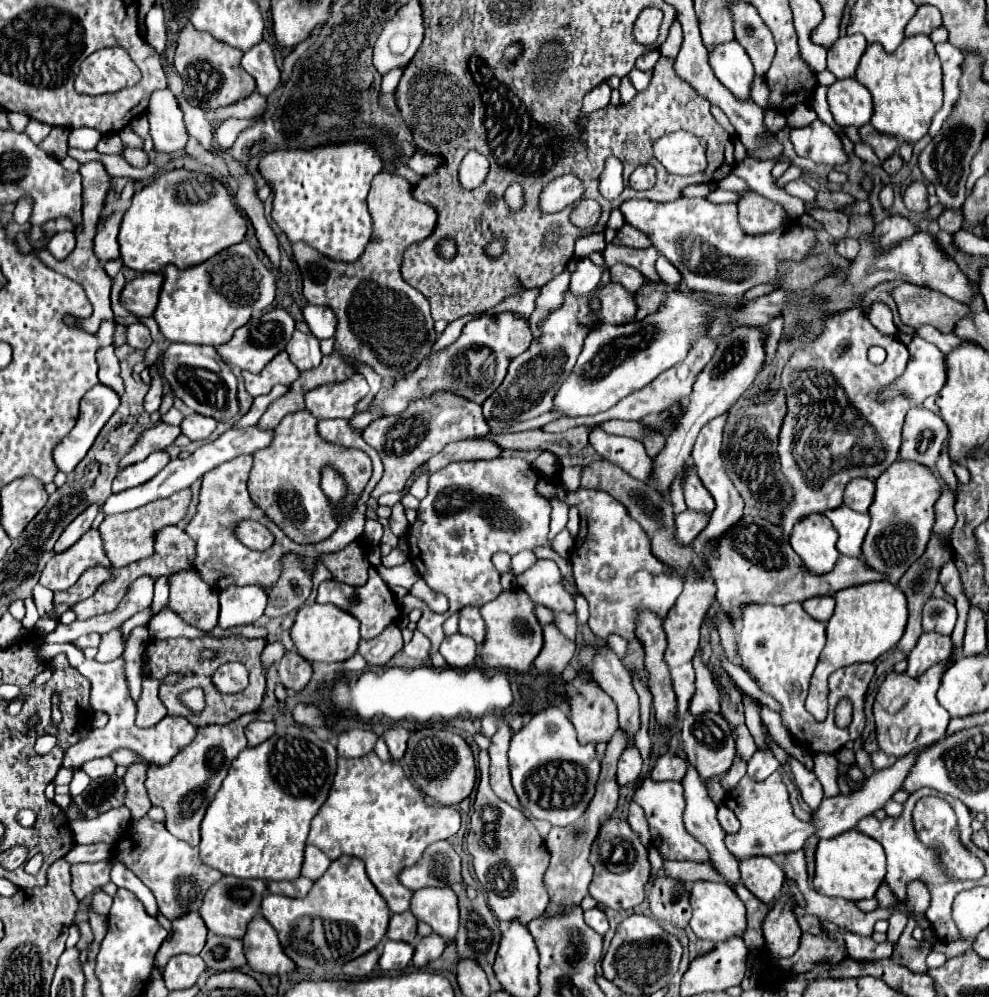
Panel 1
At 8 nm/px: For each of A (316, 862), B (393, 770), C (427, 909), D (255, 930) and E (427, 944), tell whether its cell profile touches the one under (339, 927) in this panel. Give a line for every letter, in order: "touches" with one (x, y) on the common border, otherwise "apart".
A: touches (323, 872)
B: touches (367, 877)
C: apart
D: touches (278, 939)
E: apart

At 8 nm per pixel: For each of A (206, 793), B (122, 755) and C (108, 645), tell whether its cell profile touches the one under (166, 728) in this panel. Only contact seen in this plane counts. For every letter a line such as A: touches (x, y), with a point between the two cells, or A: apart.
A: touches (176, 753)
B: touches (129, 749)
C: touches (106, 662)

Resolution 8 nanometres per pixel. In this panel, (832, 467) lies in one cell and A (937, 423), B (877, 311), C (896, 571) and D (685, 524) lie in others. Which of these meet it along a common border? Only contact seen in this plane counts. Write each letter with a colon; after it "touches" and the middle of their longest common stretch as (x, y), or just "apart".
A: touches (901, 432)
B: touches (877, 328)
C: touches (886, 469)
D: apart

